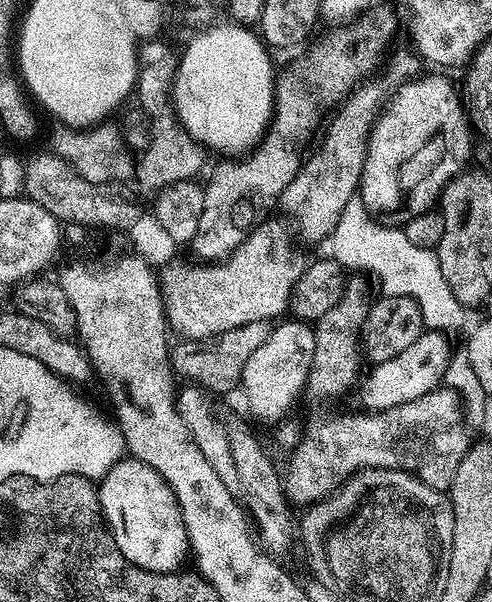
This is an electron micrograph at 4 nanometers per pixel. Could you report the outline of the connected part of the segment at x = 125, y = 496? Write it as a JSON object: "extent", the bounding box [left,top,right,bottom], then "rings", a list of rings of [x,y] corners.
{"extent":[99,458,190,572],"rings":[[[125,458],[99,481],[100,510],[118,550],[133,568],[175,572],[190,552],[188,535],[174,490],[146,462]]]}

